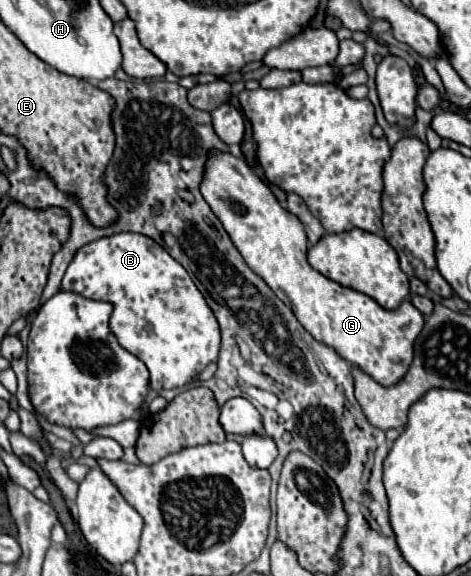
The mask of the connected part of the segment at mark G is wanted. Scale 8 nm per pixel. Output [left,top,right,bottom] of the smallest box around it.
[199,152,423,386]

